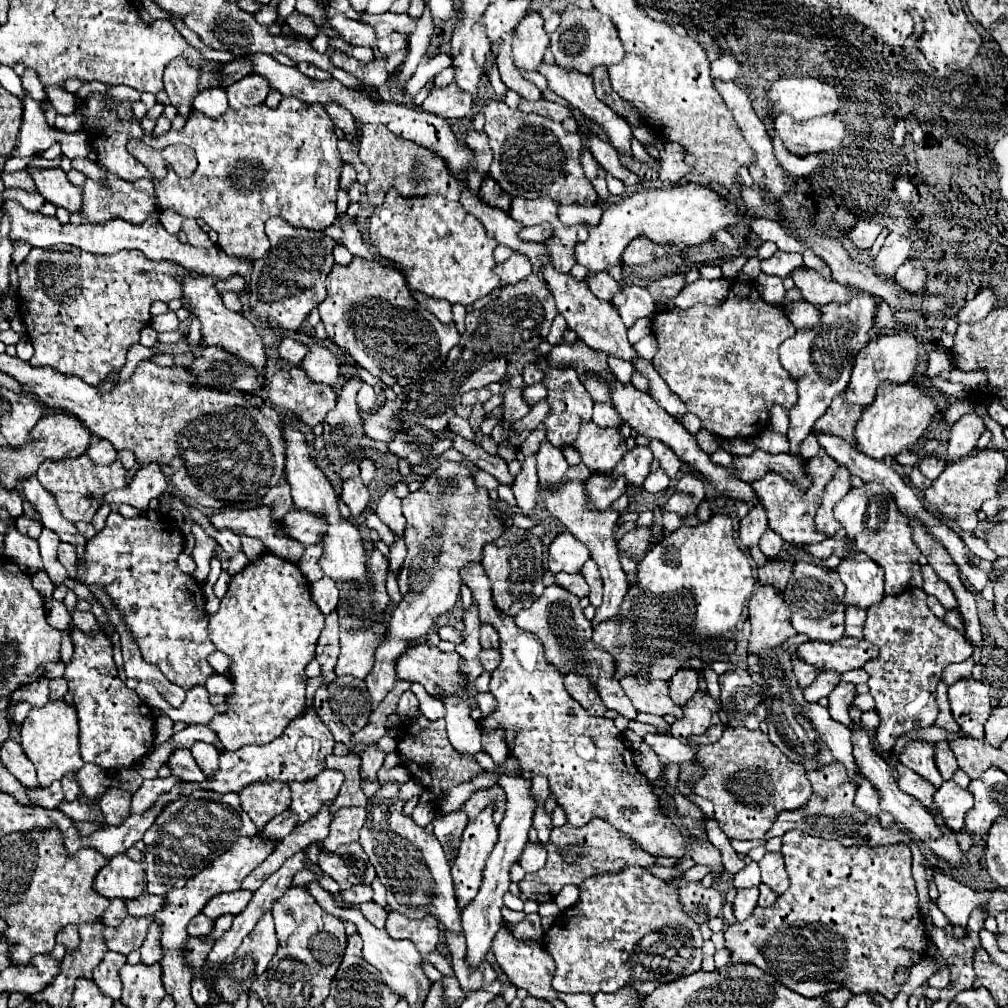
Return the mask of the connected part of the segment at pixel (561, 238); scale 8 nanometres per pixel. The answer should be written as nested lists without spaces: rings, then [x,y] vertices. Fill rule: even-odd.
[[[558,224],[554,228],[554,236],[550,240],[544,240],[546,248],[550,248],[552,264],[558,268],[558,272],[570,272],[572,266],[576,264],[574,258],[574,248],[576,244],[584,242],[588,236],[586,226],[564,226]]]

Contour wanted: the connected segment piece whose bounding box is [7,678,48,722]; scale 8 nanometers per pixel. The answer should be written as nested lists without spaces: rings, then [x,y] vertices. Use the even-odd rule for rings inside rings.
[[[40,678],[38,682],[28,684],[28,686],[22,686],[22,688],[18,688],[18,690],[12,693],[11,701],[7,708],[10,722],[12,722],[14,704],[18,700],[28,700],[32,706],[44,706],[48,702],[48,680],[46,678]]]

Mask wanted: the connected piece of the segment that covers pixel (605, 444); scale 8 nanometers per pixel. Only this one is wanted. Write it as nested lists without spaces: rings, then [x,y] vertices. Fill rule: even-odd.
[[[582,422],[576,440],[570,444],[580,454],[580,462],[594,472],[610,472],[626,454],[626,442],[620,428],[600,428],[598,424]]]

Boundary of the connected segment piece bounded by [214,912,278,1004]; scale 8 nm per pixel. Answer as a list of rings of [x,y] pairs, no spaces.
[[[264,912],[256,924],[256,928],[244,938],[244,942],[240,944],[240,948],[234,952],[234,956],[230,956],[230,960],[226,960],[226,968],[222,968],[222,972],[218,972],[218,976],[214,978],[214,988],[218,988],[220,1000],[222,1002],[234,1002],[238,998],[240,992],[248,992],[254,978],[258,978],[266,966],[270,964],[278,944],[276,944],[276,936],[274,936],[274,922],[272,922],[272,914]]]

